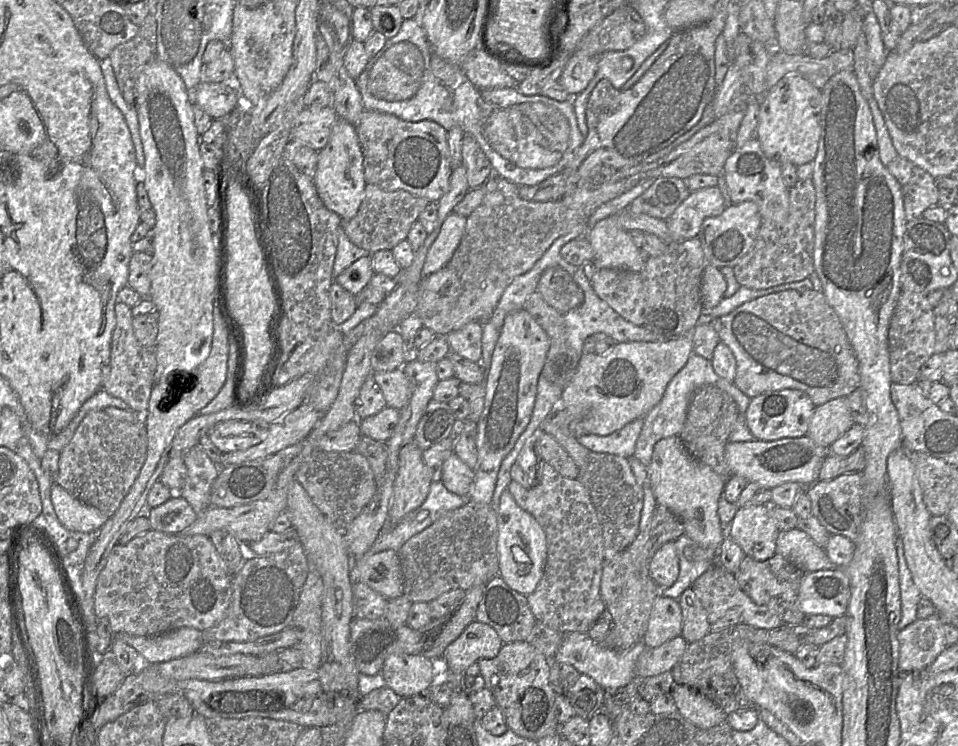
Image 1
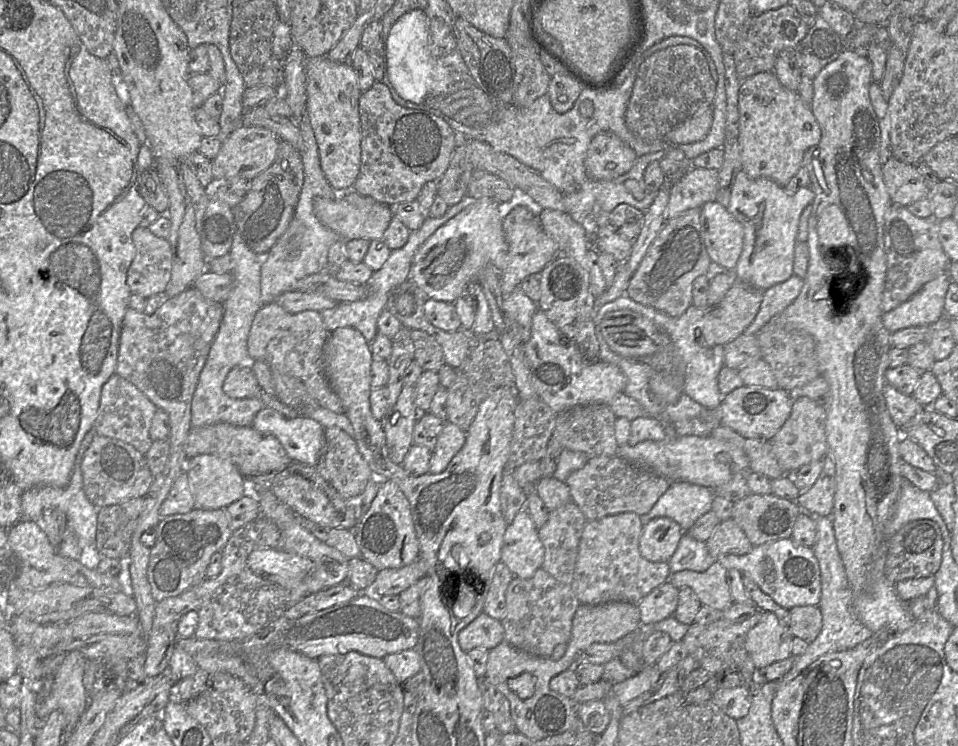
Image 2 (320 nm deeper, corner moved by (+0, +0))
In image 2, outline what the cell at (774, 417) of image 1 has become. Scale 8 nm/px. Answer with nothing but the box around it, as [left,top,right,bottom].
[719,386,794,441]

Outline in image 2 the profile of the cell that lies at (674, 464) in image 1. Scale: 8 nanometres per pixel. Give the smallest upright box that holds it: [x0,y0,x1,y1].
[716,538,821,610]

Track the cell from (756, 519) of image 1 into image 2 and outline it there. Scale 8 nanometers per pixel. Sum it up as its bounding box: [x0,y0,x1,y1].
[705,517,753,560]

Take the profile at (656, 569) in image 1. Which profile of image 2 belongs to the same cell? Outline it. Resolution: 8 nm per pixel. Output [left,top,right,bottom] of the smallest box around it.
[640,517,683,562]

